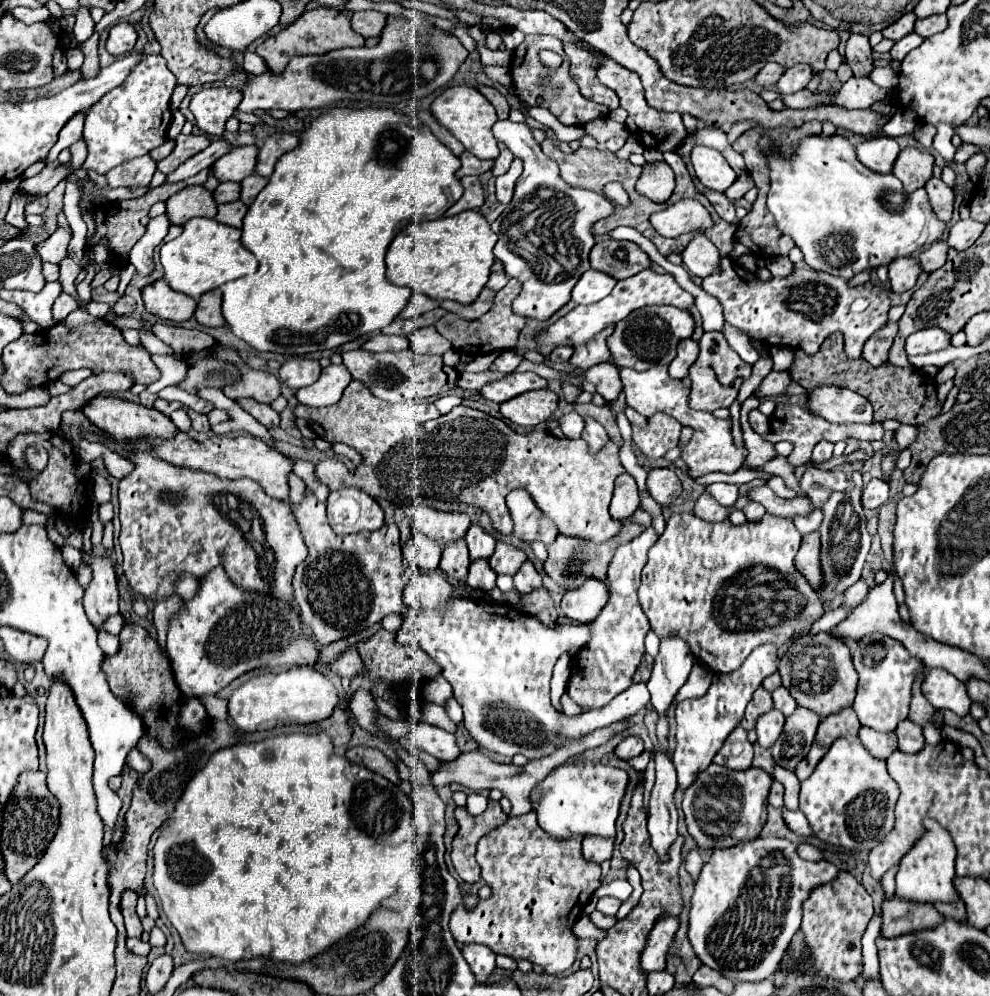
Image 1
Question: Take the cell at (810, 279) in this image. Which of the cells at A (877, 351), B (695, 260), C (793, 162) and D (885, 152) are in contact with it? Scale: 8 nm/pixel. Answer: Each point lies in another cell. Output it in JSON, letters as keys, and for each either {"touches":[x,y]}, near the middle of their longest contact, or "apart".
{"A":{"touches":[869,337]},"B":{"touches":[716,272]},"C":{"touches":[825,272]},"D":"apart"}

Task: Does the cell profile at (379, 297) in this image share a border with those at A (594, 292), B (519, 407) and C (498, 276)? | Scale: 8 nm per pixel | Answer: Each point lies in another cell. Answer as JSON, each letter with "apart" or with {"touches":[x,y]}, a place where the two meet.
{"A":"apart","B":"apart","C":"apart"}

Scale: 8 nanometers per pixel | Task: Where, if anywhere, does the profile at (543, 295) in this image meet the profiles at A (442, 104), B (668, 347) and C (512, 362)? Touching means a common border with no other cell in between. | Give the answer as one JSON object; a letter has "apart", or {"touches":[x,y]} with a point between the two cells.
{"A":{"touches":[492,131]},"B":"apart","C":"apart"}

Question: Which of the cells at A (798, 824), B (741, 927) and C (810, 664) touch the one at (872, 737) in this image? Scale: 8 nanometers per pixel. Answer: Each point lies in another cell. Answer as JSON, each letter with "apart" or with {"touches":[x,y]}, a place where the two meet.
{"A":"apart","B":"apart","C":"apart"}

